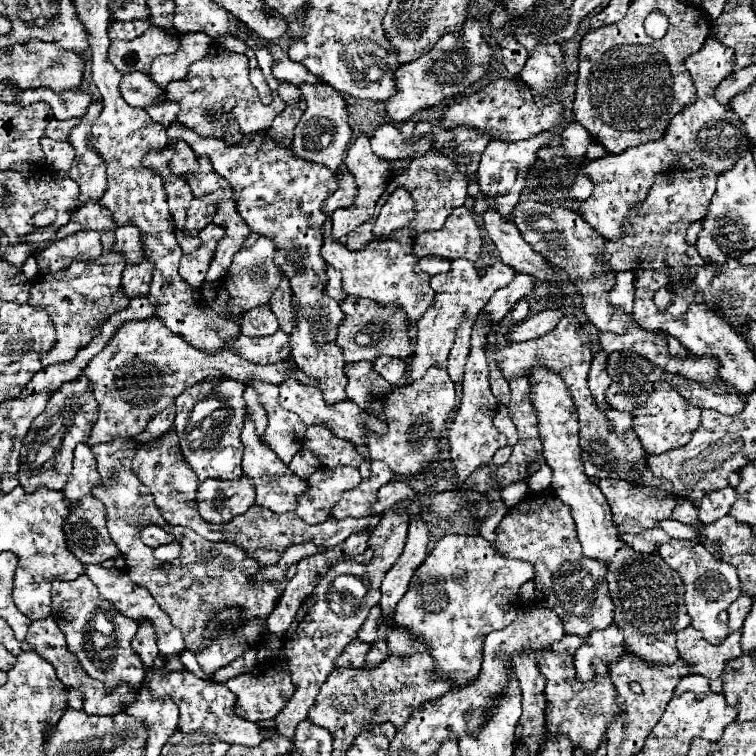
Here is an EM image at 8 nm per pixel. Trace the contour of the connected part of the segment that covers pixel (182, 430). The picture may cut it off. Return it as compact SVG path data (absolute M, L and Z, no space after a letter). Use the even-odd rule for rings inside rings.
M194 386L184 390L180 398L176 400L176 420L174 426L178 430L180 438L180 450L188 466L196 472L198 482L202 484L206 478L214 480L240 480L242 478L242 454L244 446L240 442L240 430L244 426L244 408L232 408L228 402L224 402L224 408L216 408L212 414L208 414L198 424L192 422L192 412L198 402L204 400L204 392L194 392Z

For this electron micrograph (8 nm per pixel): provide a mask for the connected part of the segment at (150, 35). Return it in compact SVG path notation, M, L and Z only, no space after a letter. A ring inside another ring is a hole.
M150 26L144 36L128 42L112 42L108 50L108 60L122 72L122 74L132 74L132 72L146 72L152 64L152 60L160 54L172 54L178 48L180 38L174 38L172 34Z

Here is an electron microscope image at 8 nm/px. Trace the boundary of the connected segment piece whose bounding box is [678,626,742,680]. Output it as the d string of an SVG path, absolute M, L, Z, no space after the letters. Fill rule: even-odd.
M688 626L678 634L678 652L680 658L690 666L688 674L702 674L710 680L718 678L724 670L724 664L736 656L740 656L740 646L736 648L734 642L740 642L740 632L732 632L724 644L714 646L708 644L698 630Z

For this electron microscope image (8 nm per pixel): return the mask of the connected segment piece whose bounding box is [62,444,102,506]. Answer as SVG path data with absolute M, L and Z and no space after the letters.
M78 444L74 450L74 468L66 480L66 486L62 490L66 504L78 504L82 496L90 494L92 488L100 486L100 474L96 470L96 460L92 450L86 444Z

